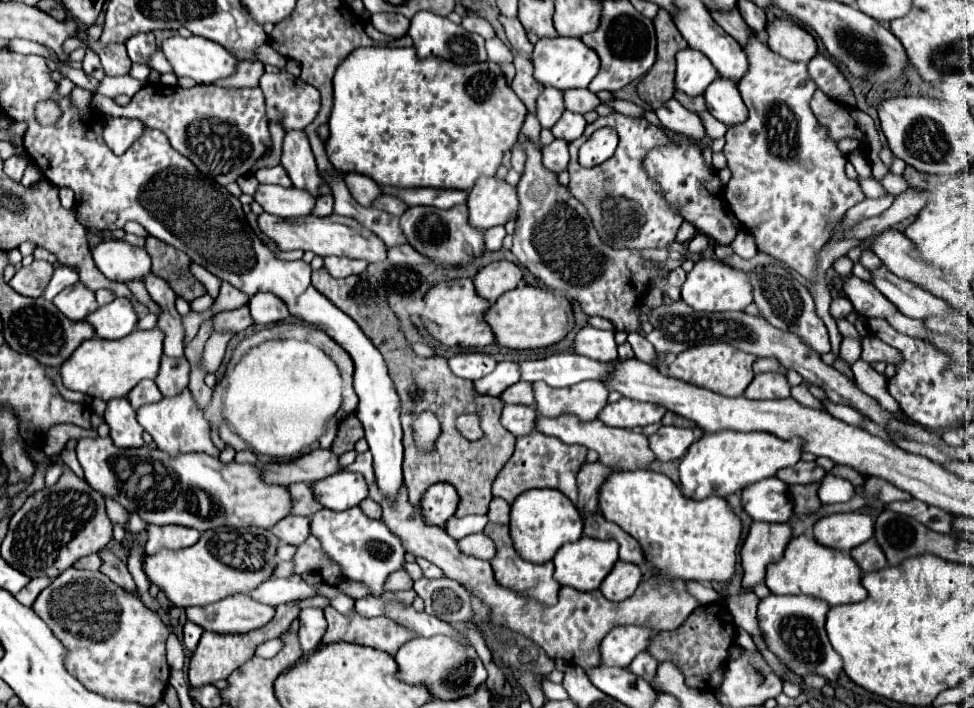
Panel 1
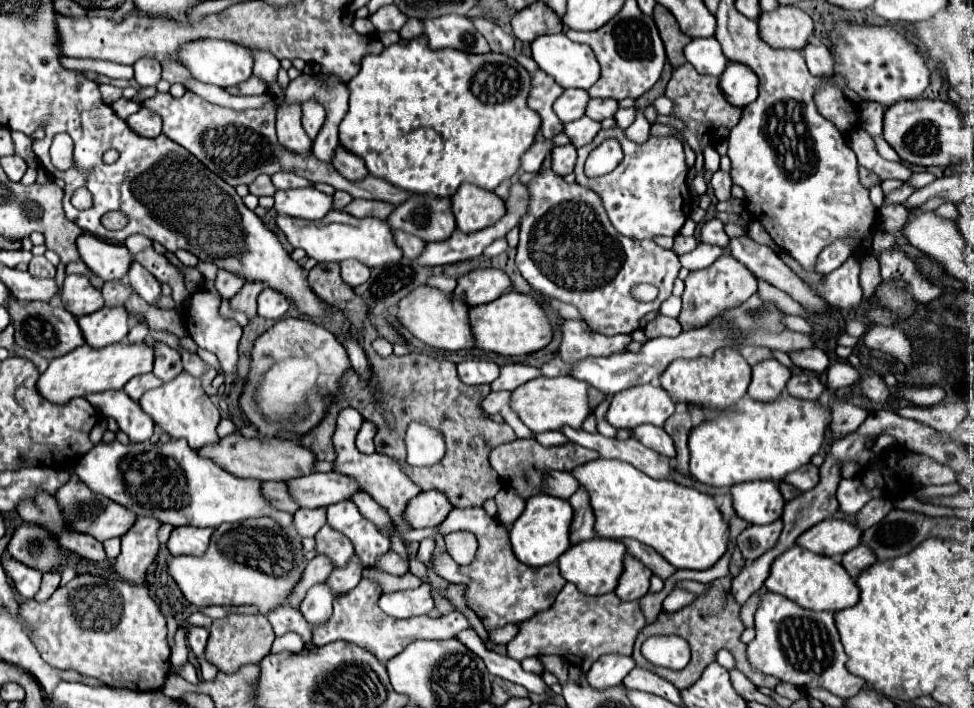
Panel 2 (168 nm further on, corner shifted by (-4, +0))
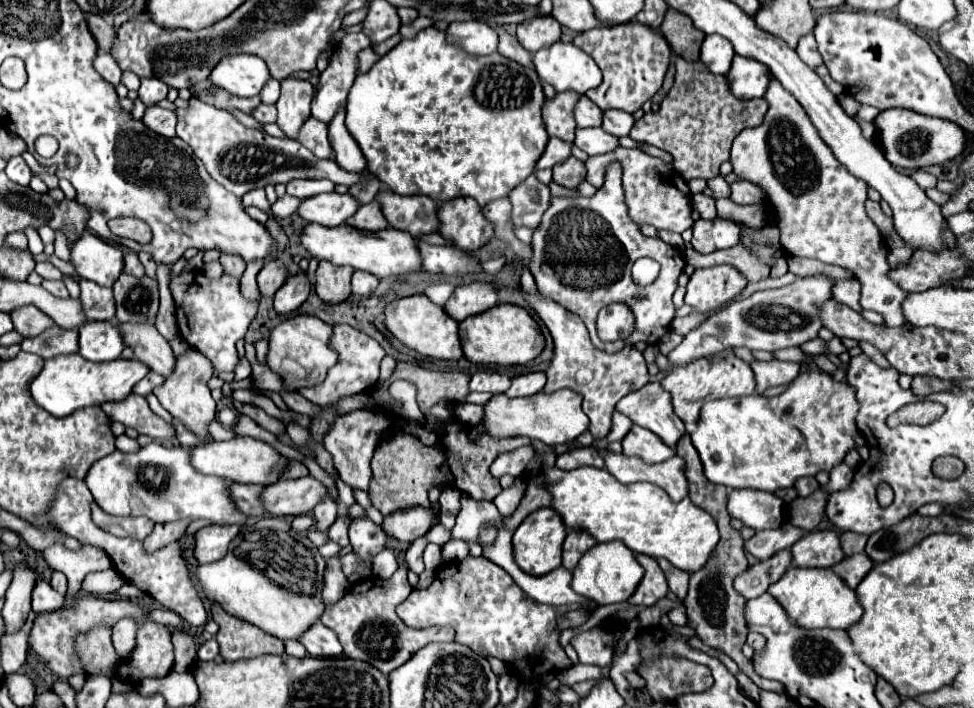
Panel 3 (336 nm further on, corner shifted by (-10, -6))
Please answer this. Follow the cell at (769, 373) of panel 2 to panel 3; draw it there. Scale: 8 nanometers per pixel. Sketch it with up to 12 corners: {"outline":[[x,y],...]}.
{"outline":[[771,359],[751,361],[757,393],[791,383],[801,365]]}

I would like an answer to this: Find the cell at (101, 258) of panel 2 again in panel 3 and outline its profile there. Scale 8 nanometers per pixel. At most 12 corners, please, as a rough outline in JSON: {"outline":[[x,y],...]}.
{"outline":[[89,231],[69,249],[77,275],[111,287],[123,251]]}

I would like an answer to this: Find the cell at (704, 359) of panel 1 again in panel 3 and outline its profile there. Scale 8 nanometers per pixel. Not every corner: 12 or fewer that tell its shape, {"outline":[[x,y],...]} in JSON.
{"outline":[[731,349],[661,381],[686,431],[703,403],[751,395],[751,367]]}

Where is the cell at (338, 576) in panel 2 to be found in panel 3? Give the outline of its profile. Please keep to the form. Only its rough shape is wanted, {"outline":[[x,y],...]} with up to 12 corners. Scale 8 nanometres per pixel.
{"outline":[[369,517],[353,519],[353,551],[373,559],[385,549],[385,533]]}

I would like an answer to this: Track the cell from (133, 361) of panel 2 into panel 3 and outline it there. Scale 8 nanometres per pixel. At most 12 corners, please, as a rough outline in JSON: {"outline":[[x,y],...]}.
{"outline":[[47,359],[33,401],[53,417],[123,401],[149,369],[139,361]]}

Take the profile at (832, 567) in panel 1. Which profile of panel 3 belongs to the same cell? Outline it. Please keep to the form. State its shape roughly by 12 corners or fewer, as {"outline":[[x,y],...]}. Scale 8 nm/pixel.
{"outline":[[789,567],[769,587],[791,623],[847,631],[863,615],[831,569]]}

